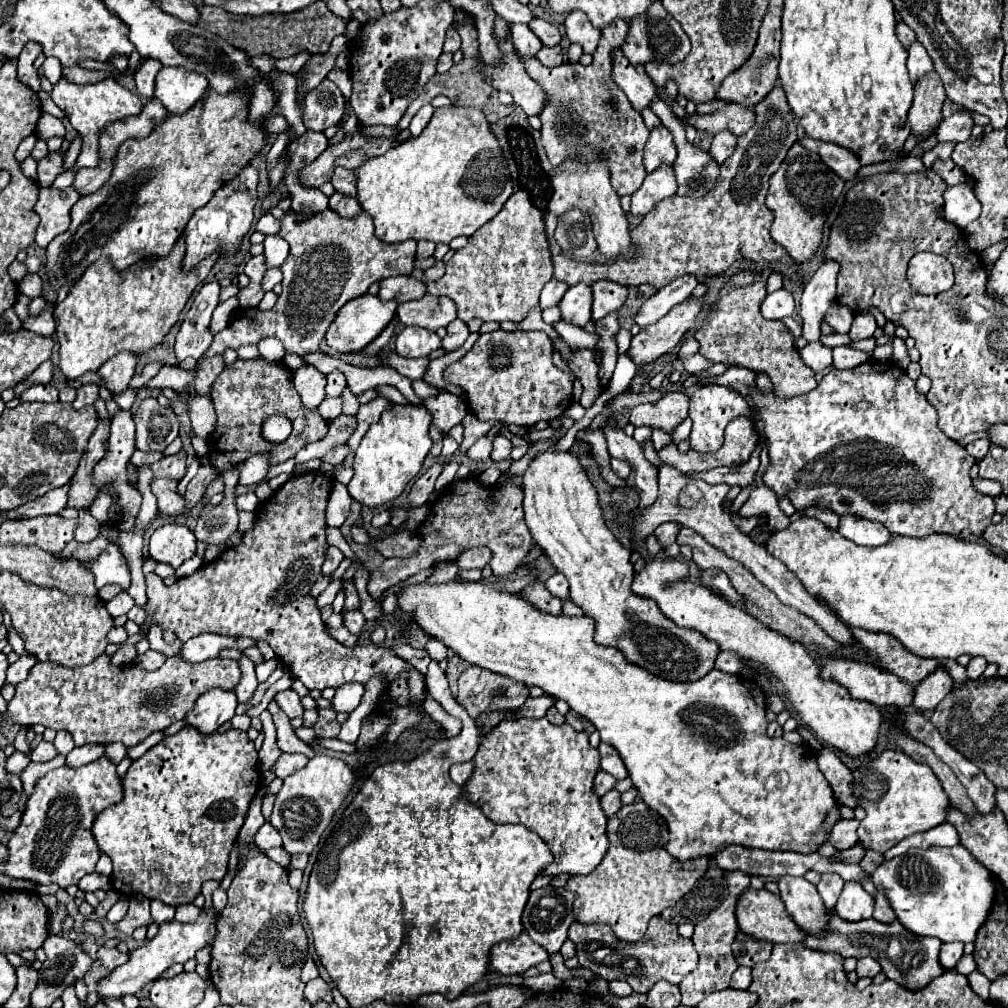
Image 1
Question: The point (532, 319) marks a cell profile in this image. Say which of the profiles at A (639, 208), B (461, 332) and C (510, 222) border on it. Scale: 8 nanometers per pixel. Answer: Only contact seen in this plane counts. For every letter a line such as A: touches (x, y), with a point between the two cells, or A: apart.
A: apart
B: apart
C: touches (521, 320)

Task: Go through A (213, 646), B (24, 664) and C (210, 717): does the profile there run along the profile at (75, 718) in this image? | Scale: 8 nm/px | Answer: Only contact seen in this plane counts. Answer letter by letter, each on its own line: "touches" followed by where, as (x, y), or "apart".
A: touches (196, 662)
B: touches (28, 673)
C: touches (205, 693)

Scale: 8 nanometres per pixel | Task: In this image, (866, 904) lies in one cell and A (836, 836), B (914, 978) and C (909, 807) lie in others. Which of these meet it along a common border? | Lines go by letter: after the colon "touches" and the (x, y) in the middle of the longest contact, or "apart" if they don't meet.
A: apart
B: touches (848, 920)
C: apart

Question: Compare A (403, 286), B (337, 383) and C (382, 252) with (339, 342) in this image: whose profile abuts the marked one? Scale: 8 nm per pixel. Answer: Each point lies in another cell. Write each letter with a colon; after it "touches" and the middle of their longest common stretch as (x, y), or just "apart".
A: touches (387, 300)
B: apart
C: touches (340, 309)

